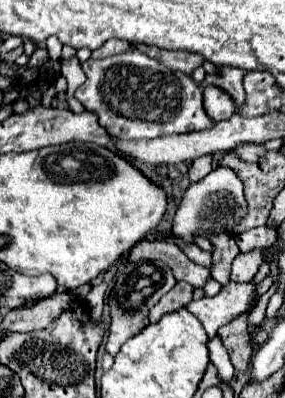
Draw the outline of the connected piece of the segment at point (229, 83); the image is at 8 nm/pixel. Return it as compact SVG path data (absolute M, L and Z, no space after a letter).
M221 66L215 72L209 72L205 74L205 80L203 80L203 86L207 84L215 84L219 88L223 88L233 100L237 106L241 106L245 102L245 92L243 92L243 76L245 72L239 70L239 68L227 68L227 66Z

